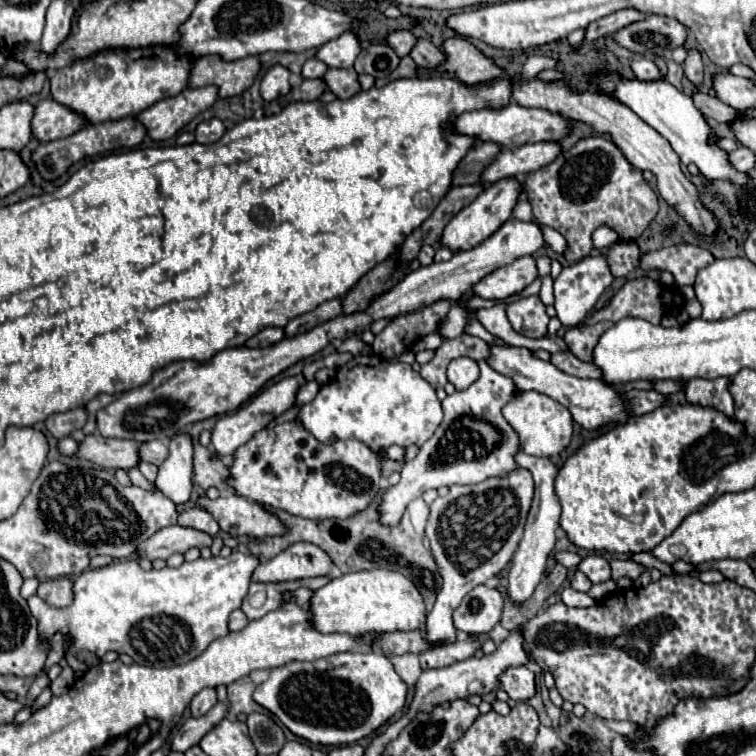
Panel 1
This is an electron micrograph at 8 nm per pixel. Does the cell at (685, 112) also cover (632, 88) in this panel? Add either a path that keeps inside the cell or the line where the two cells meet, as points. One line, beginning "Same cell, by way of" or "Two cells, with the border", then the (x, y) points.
Same cell, by way of (667, 113)

